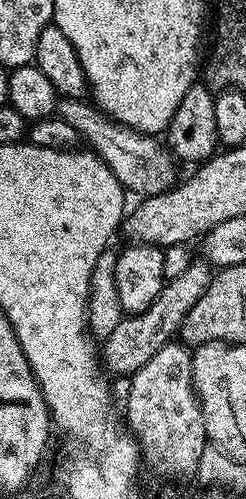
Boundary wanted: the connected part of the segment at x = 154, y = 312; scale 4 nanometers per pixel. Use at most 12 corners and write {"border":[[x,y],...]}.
{"border":[[192,262],[147,312],[123,315],[101,341],[101,367],[133,376],[181,333],[208,290],[211,265]]}

